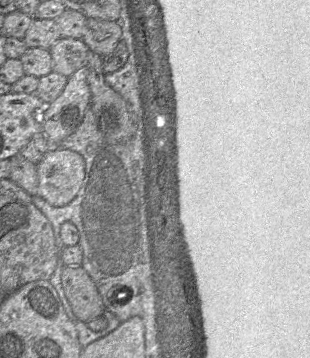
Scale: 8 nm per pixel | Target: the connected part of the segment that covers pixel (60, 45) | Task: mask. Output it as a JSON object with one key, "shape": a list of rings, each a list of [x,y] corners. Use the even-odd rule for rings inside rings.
{"shape":[[[60,38],[49,48],[53,71],[70,77],[85,65],[88,50],[81,39]]]}

